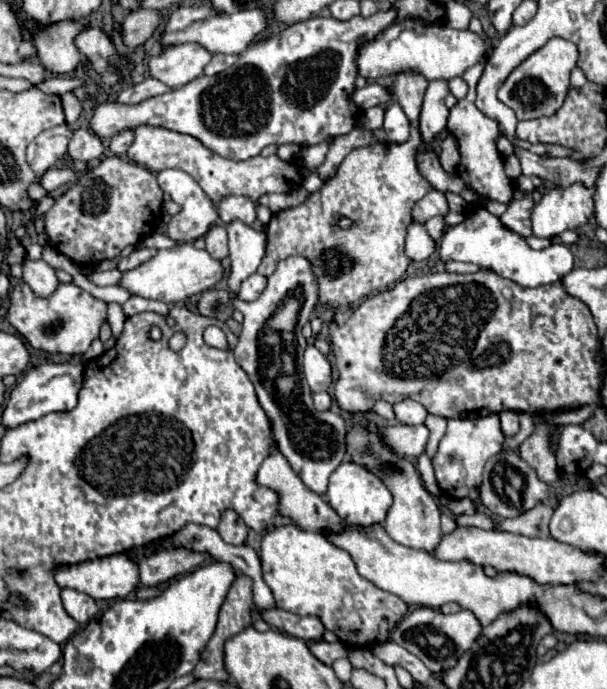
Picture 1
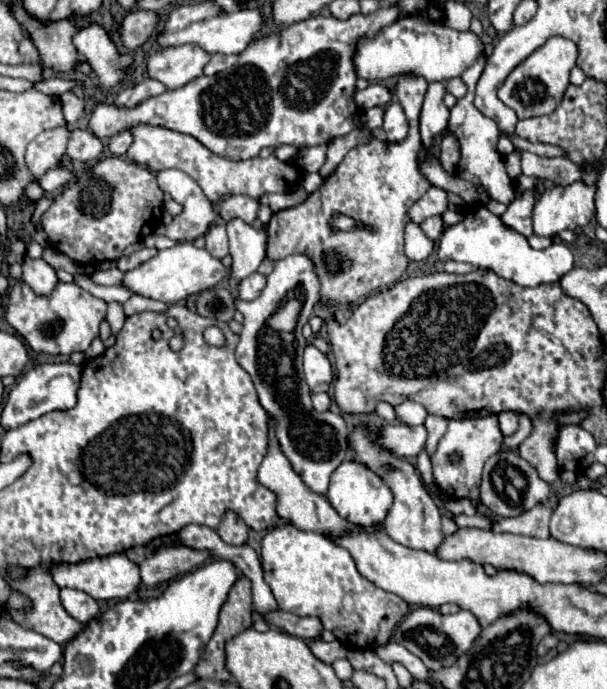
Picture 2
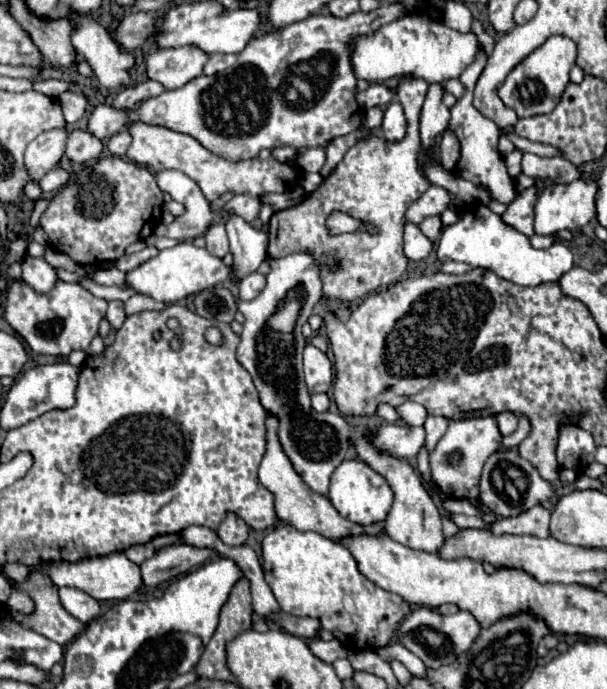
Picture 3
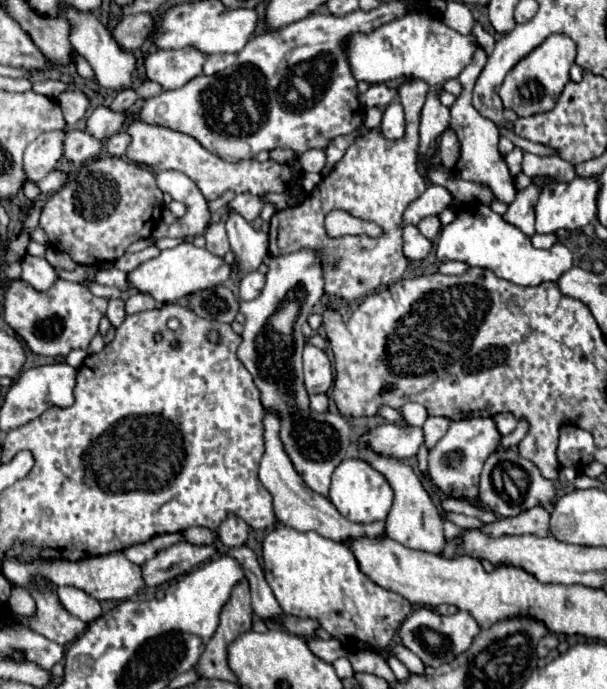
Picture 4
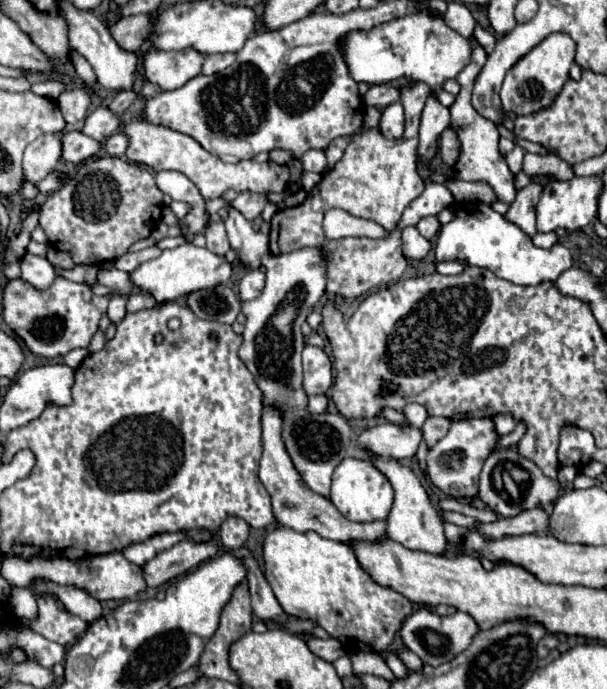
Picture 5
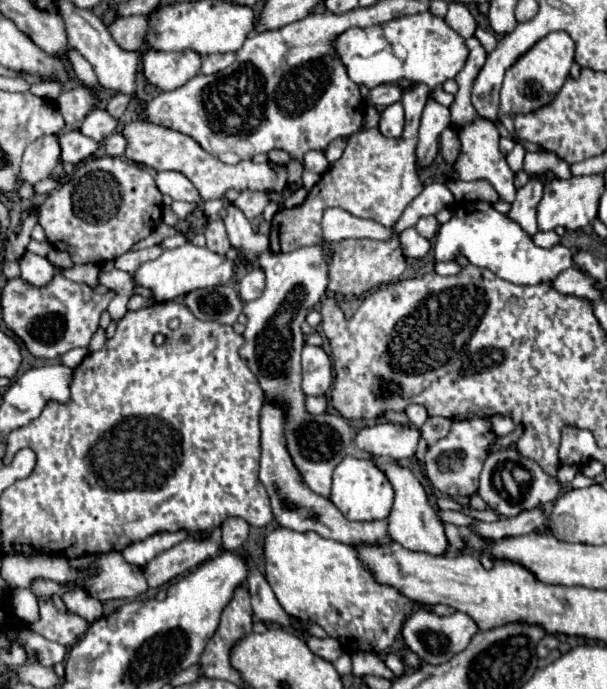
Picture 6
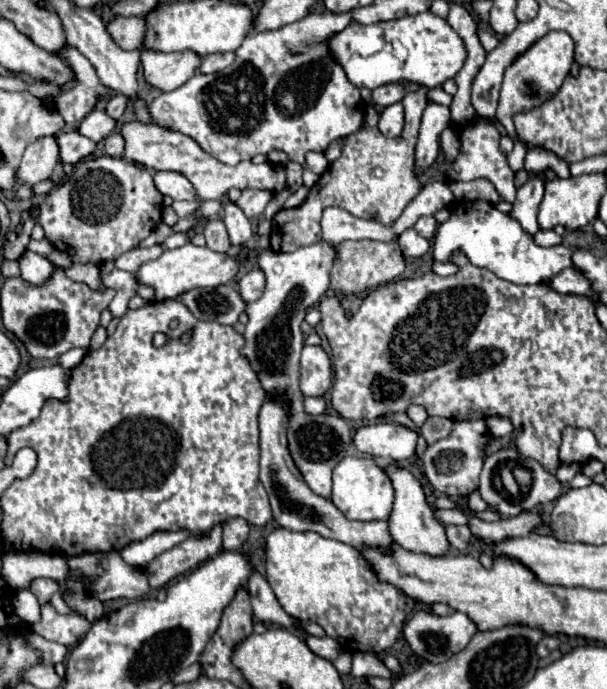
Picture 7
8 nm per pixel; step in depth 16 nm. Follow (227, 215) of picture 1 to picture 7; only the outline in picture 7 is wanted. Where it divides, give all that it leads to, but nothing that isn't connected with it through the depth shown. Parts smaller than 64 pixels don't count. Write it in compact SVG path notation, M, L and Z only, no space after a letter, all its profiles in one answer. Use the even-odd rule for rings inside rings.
M244 190L234 204L248 218L256 218L256 216L260 216L264 212L264 208L270 202L270 198L272 198L272 192L264 192L264 190Z

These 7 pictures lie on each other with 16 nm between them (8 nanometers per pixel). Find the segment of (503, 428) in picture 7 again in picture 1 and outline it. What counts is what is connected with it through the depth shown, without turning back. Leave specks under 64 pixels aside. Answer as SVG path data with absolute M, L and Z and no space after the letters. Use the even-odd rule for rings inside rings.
M512 410L502 412L502 414L500 414L500 420L502 420L504 434L506 434L508 438L512 438L512 436L518 434L518 430L520 430L520 424L518 424L518 412L512 412Z

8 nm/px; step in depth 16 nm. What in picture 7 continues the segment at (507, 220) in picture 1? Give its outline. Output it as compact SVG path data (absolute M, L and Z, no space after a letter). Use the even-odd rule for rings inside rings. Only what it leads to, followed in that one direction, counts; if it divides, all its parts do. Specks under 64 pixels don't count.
M530 176L530 180L518 188L516 202L510 210L510 218L520 222L520 226L532 236L538 232L536 208L540 204L540 196L544 196L544 182L540 176Z

